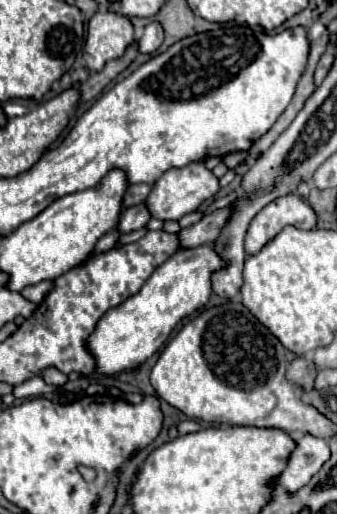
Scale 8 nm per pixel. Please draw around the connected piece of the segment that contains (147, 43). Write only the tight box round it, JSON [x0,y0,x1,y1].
[138,22,164,54]

